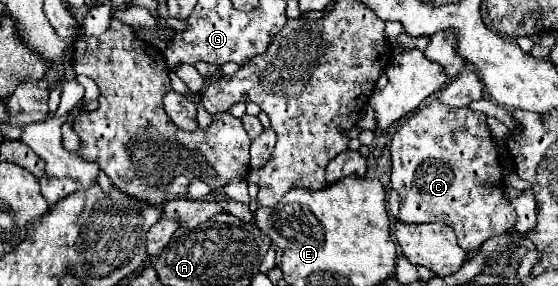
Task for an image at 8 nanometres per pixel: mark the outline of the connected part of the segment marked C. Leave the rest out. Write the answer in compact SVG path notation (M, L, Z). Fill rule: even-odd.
M436 96L428 98L422 106L424 108L406 118L392 134L392 188L400 196L398 220L406 224L446 222L456 230L458 246L466 252L474 252L488 238L504 234L516 222L514 208L502 194L502 168L486 128L486 116L474 114L470 108L450 112L448 106L444 106Z

